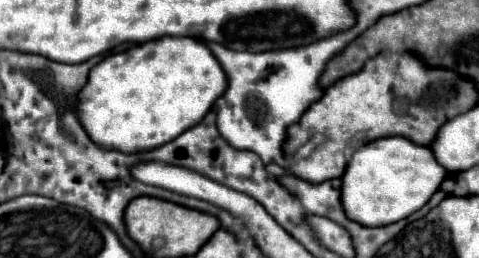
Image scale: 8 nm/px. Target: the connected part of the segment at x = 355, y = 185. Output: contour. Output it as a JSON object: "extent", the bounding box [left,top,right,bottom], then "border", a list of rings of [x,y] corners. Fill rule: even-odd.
{"extent":[340,137,446,227],"border":[[[386,137],[366,143],[356,151],[342,175],[340,197],[348,219],[356,219],[356,223],[368,227],[382,227],[418,211],[440,187],[444,177],[446,169],[436,163],[430,147],[402,137]]]}

